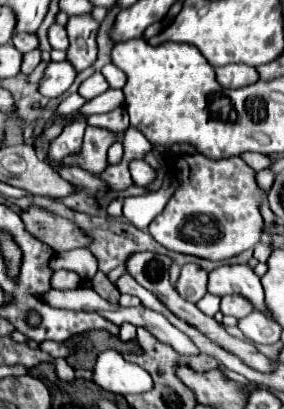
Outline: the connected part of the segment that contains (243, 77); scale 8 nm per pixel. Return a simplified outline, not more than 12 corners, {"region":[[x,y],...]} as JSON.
{"region":[[241,64],[215,68],[223,88],[257,82],[255,68]]}

